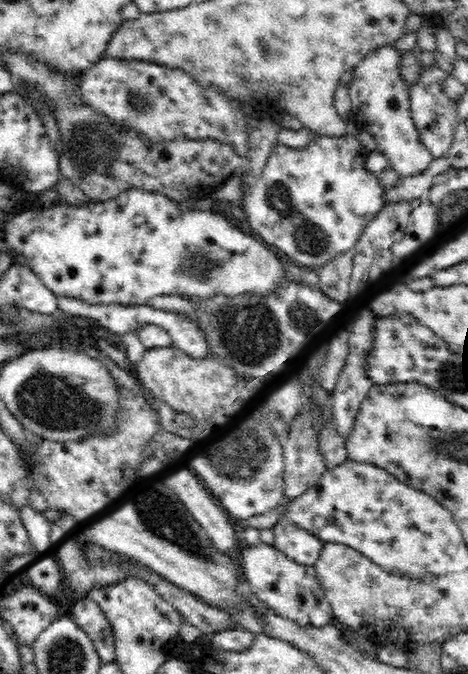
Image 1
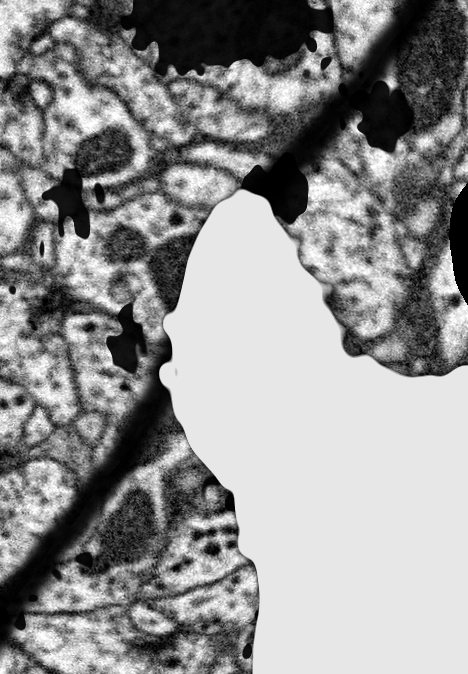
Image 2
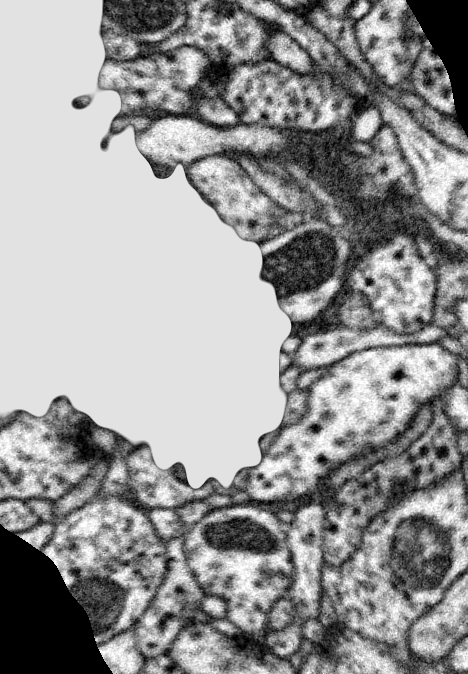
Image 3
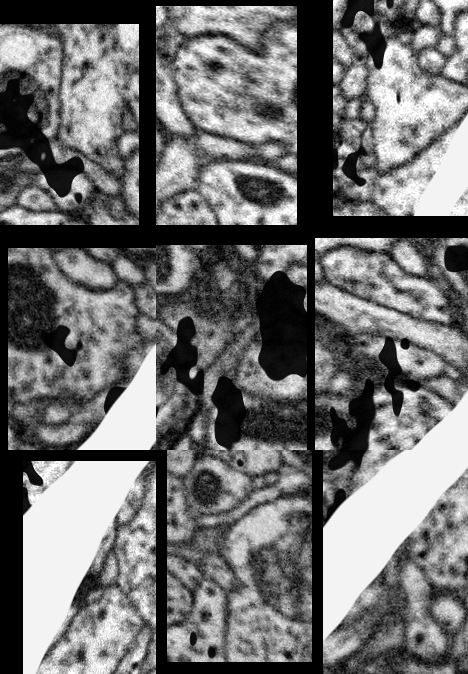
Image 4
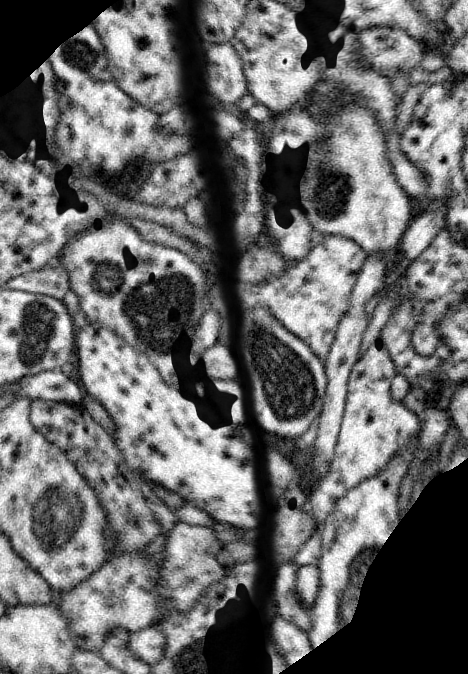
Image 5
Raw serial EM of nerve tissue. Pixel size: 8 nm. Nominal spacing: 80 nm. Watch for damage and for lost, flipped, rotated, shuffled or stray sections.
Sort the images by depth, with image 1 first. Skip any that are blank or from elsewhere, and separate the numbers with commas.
1, 5, 3, 2, 4

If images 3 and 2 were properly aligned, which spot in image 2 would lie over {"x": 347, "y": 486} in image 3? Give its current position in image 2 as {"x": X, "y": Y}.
{"x": 240, "y": 137}

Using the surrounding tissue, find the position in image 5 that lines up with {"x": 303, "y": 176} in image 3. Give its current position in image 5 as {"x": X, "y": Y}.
{"x": 364, "y": 347}

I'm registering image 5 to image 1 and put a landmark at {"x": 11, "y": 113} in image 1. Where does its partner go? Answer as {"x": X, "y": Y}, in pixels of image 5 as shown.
{"x": 173, "y": 607}

